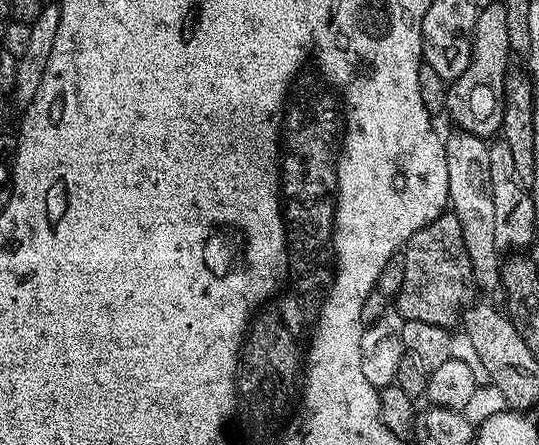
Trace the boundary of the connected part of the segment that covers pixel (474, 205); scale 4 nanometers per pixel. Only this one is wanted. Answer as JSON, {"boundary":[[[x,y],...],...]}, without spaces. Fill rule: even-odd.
{"boundary":[[[454,129],[450,138],[444,139],[445,155],[447,156],[447,188],[449,189],[449,206],[451,213],[459,220],[463,228],[463,242],[467,244],[467,256],[471,256],[473,281],[485,290],[501,290],[501,272],[503,256],[495,244],[495,204],[491,197],[491,156],[489,142],[484,137],[473,135],[466,130]]]}

